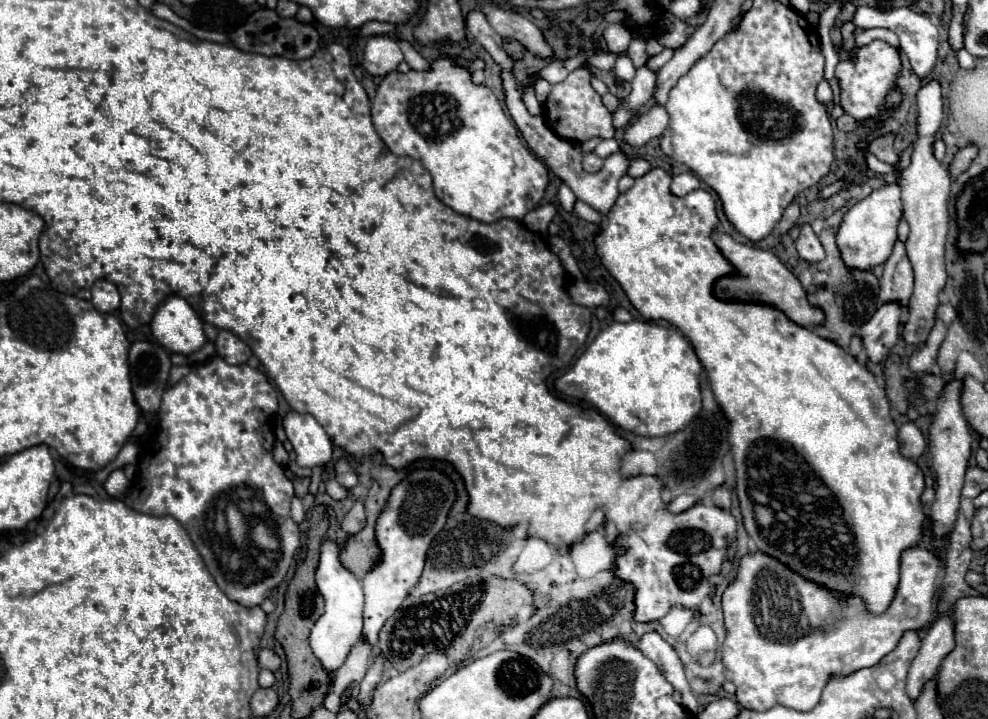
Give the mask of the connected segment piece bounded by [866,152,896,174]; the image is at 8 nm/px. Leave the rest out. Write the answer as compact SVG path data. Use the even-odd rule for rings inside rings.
M866 154L866 164L868 164L868 168L872 170L872 172L876 172L876 174L888 174L888 172L896 172L896 168L894 168L894 164L886 164L886 162L882 162L882 160L878 160L874 154Z

